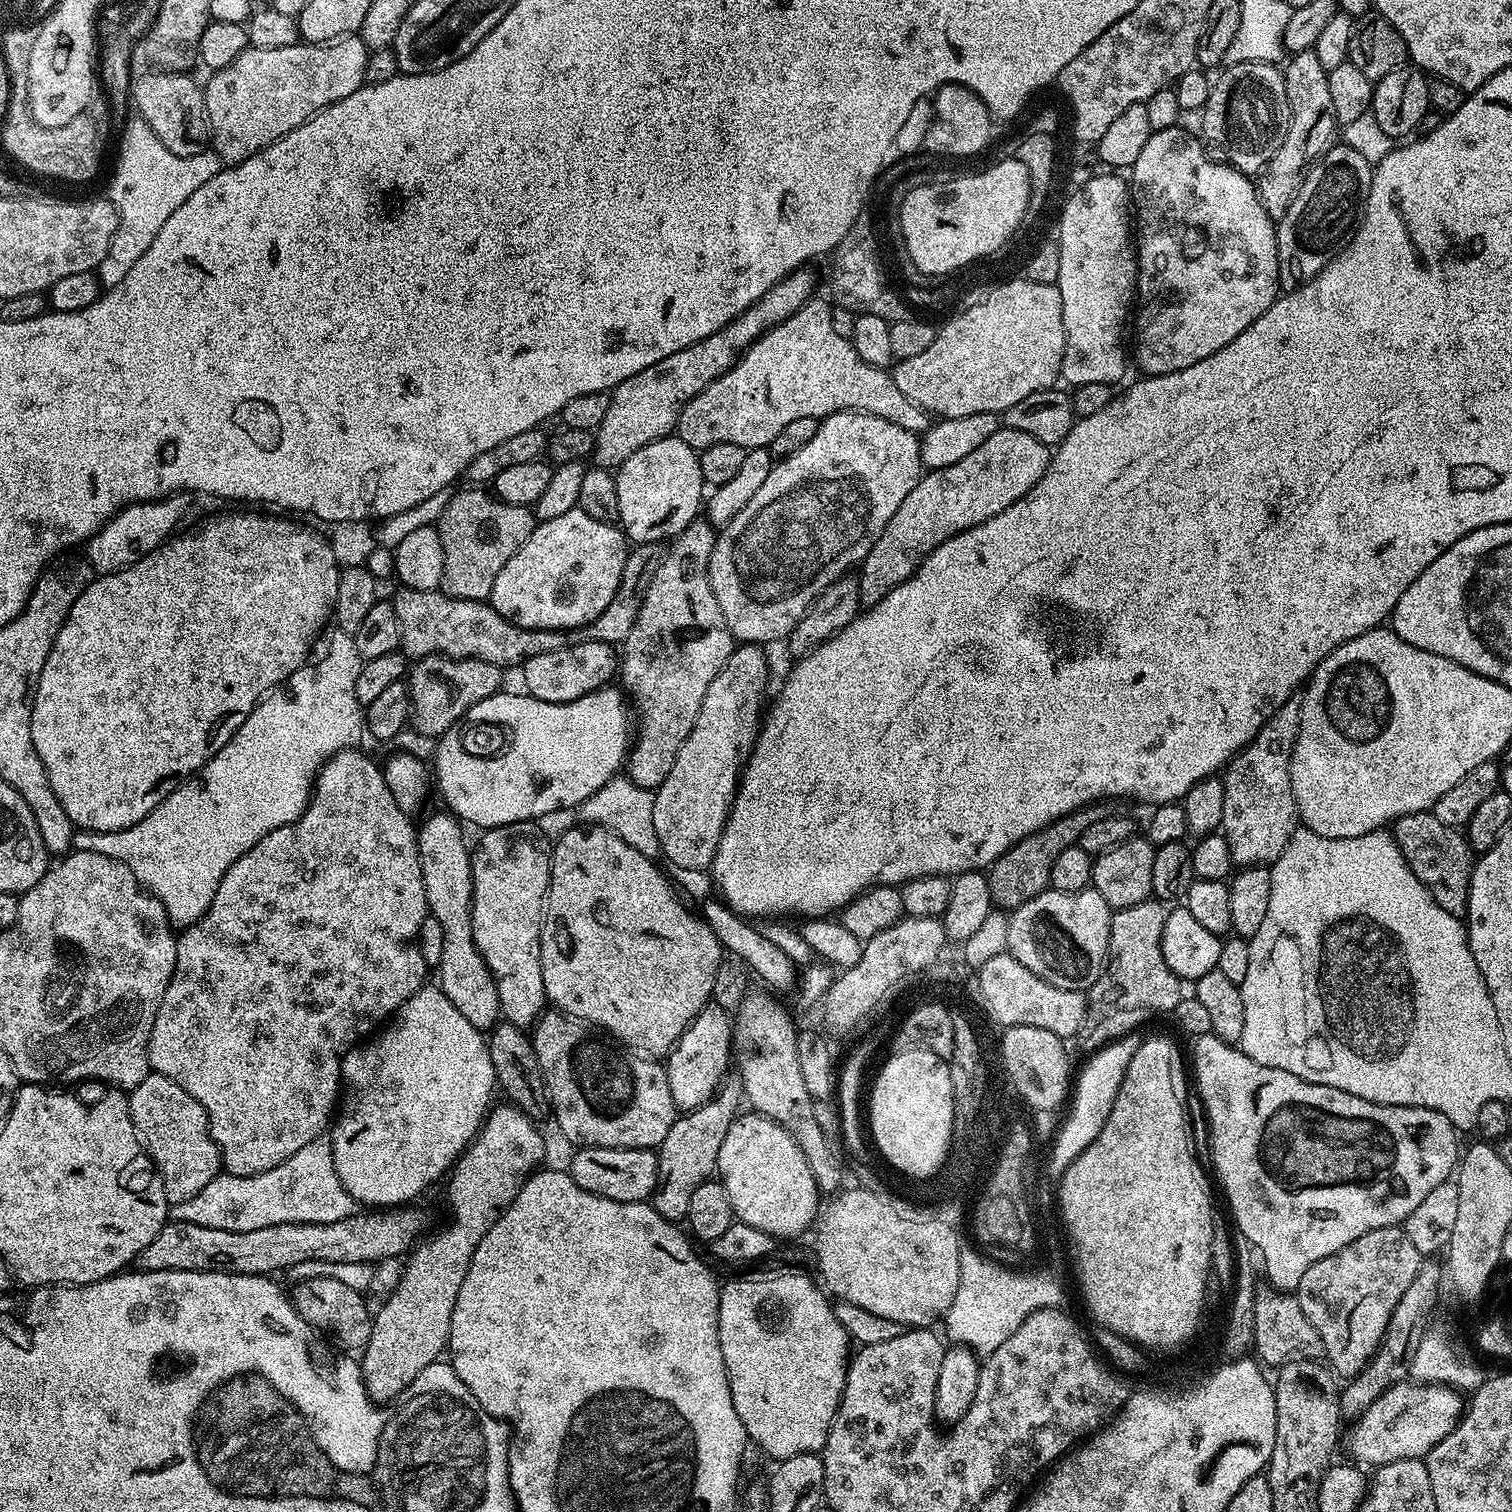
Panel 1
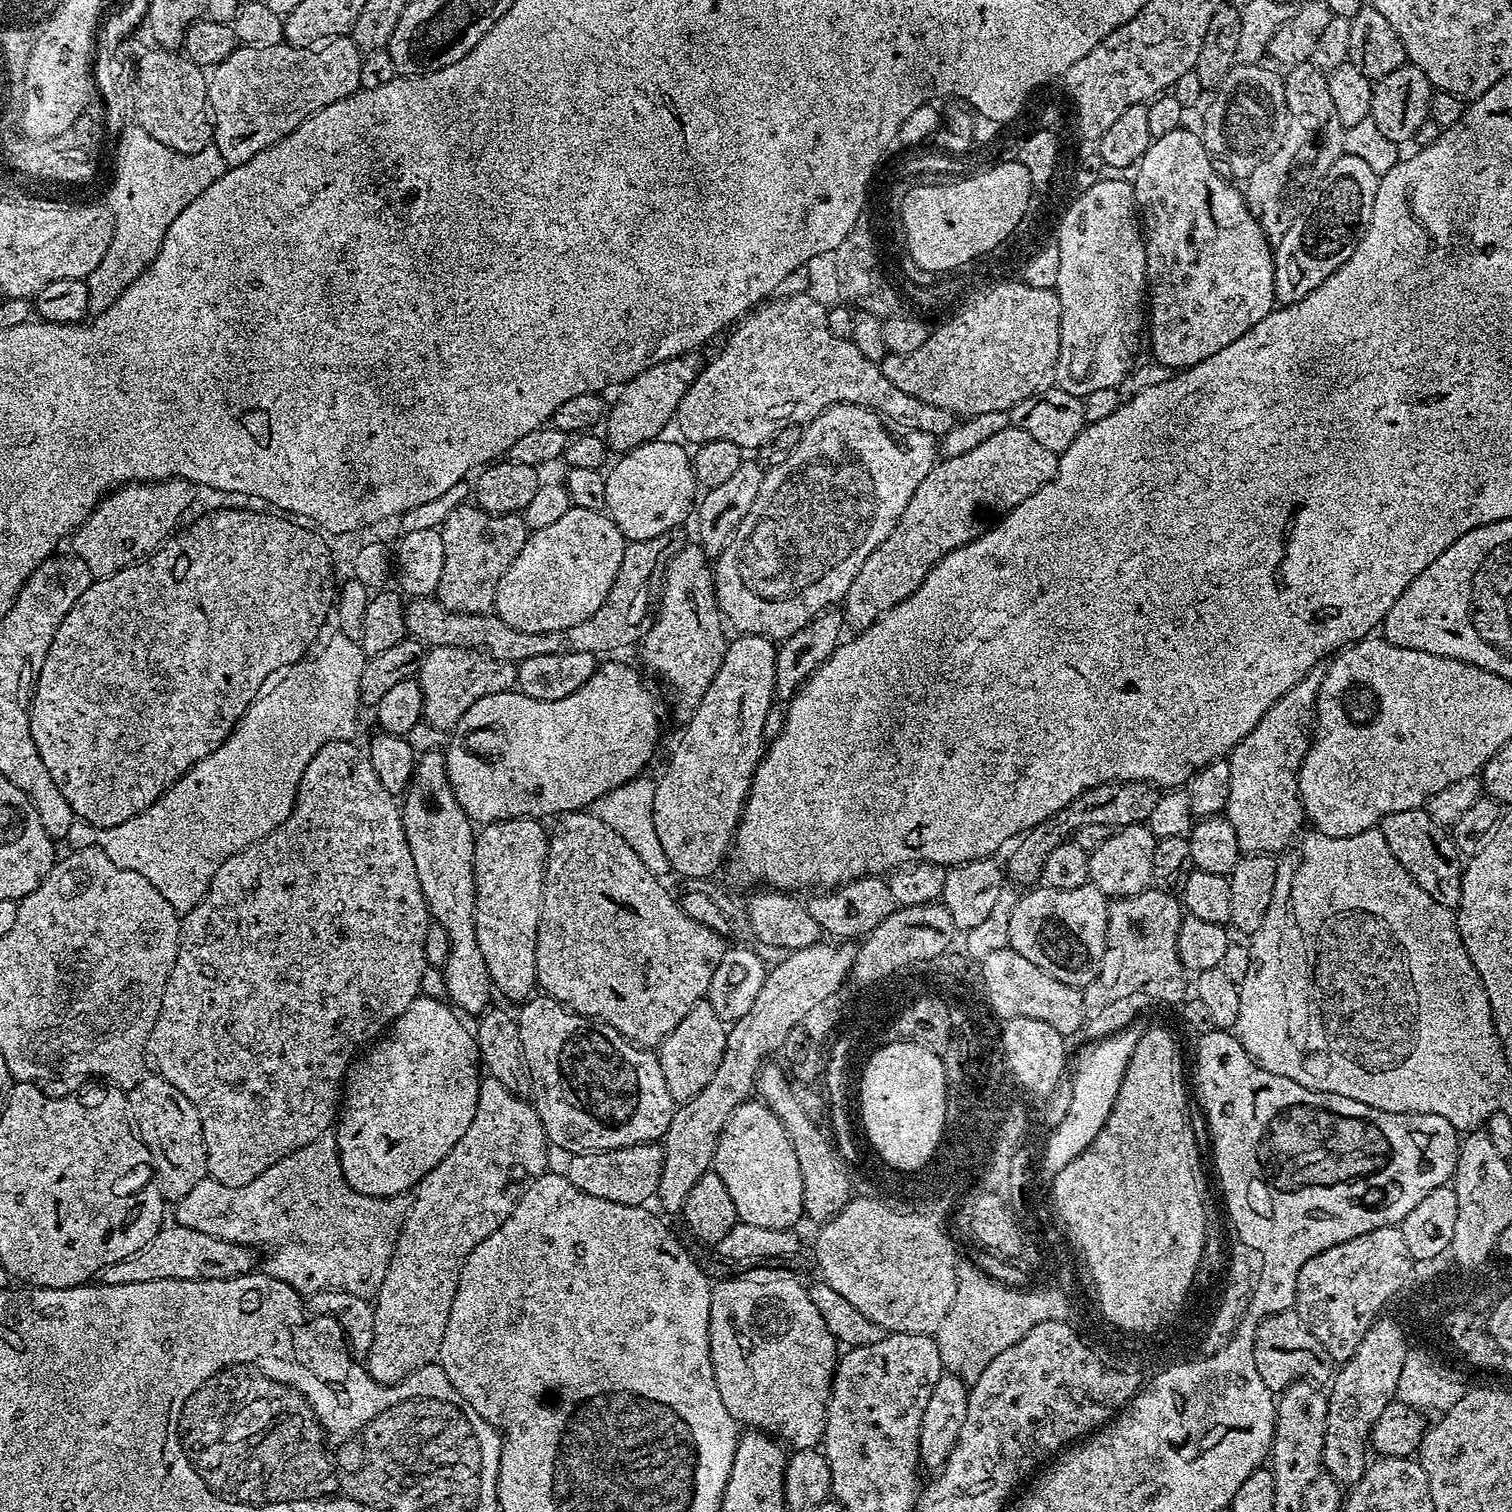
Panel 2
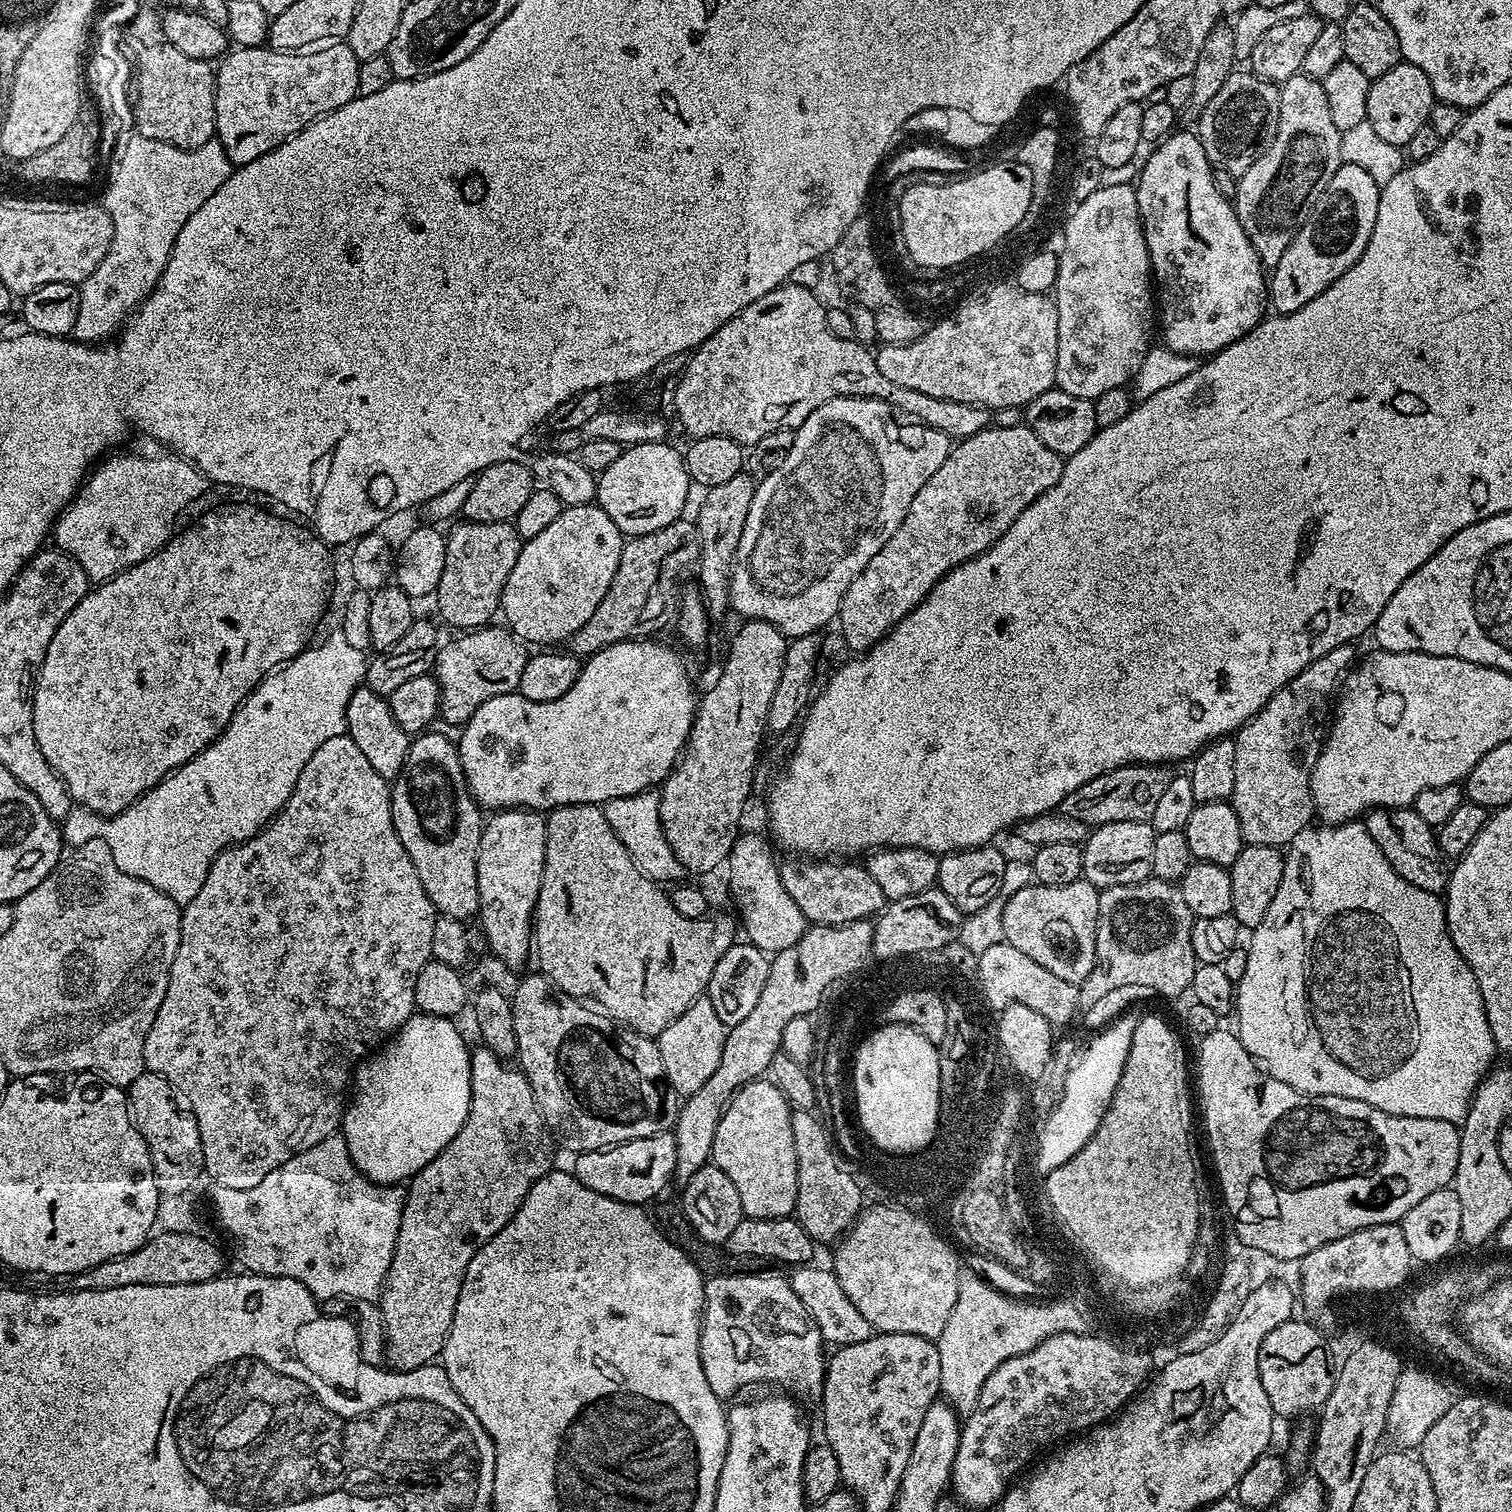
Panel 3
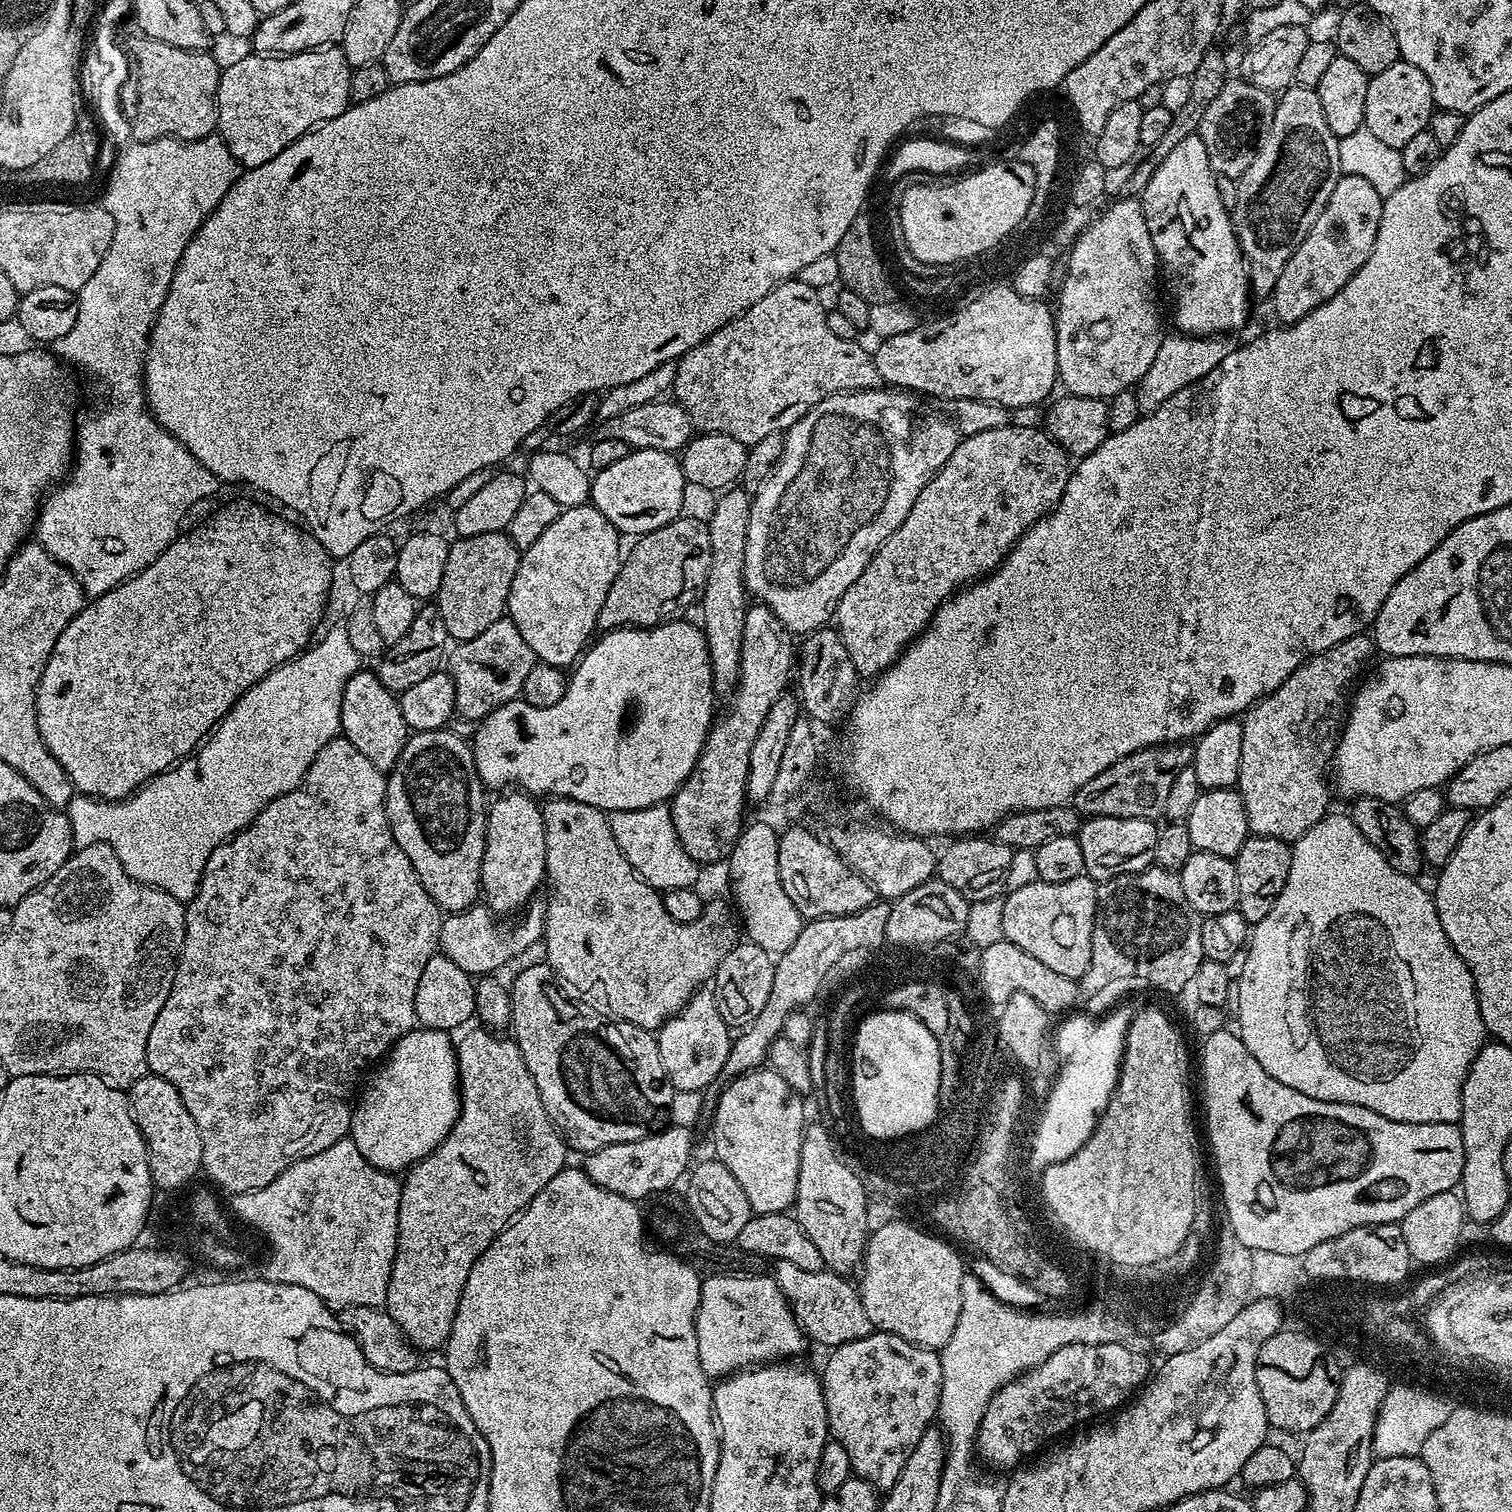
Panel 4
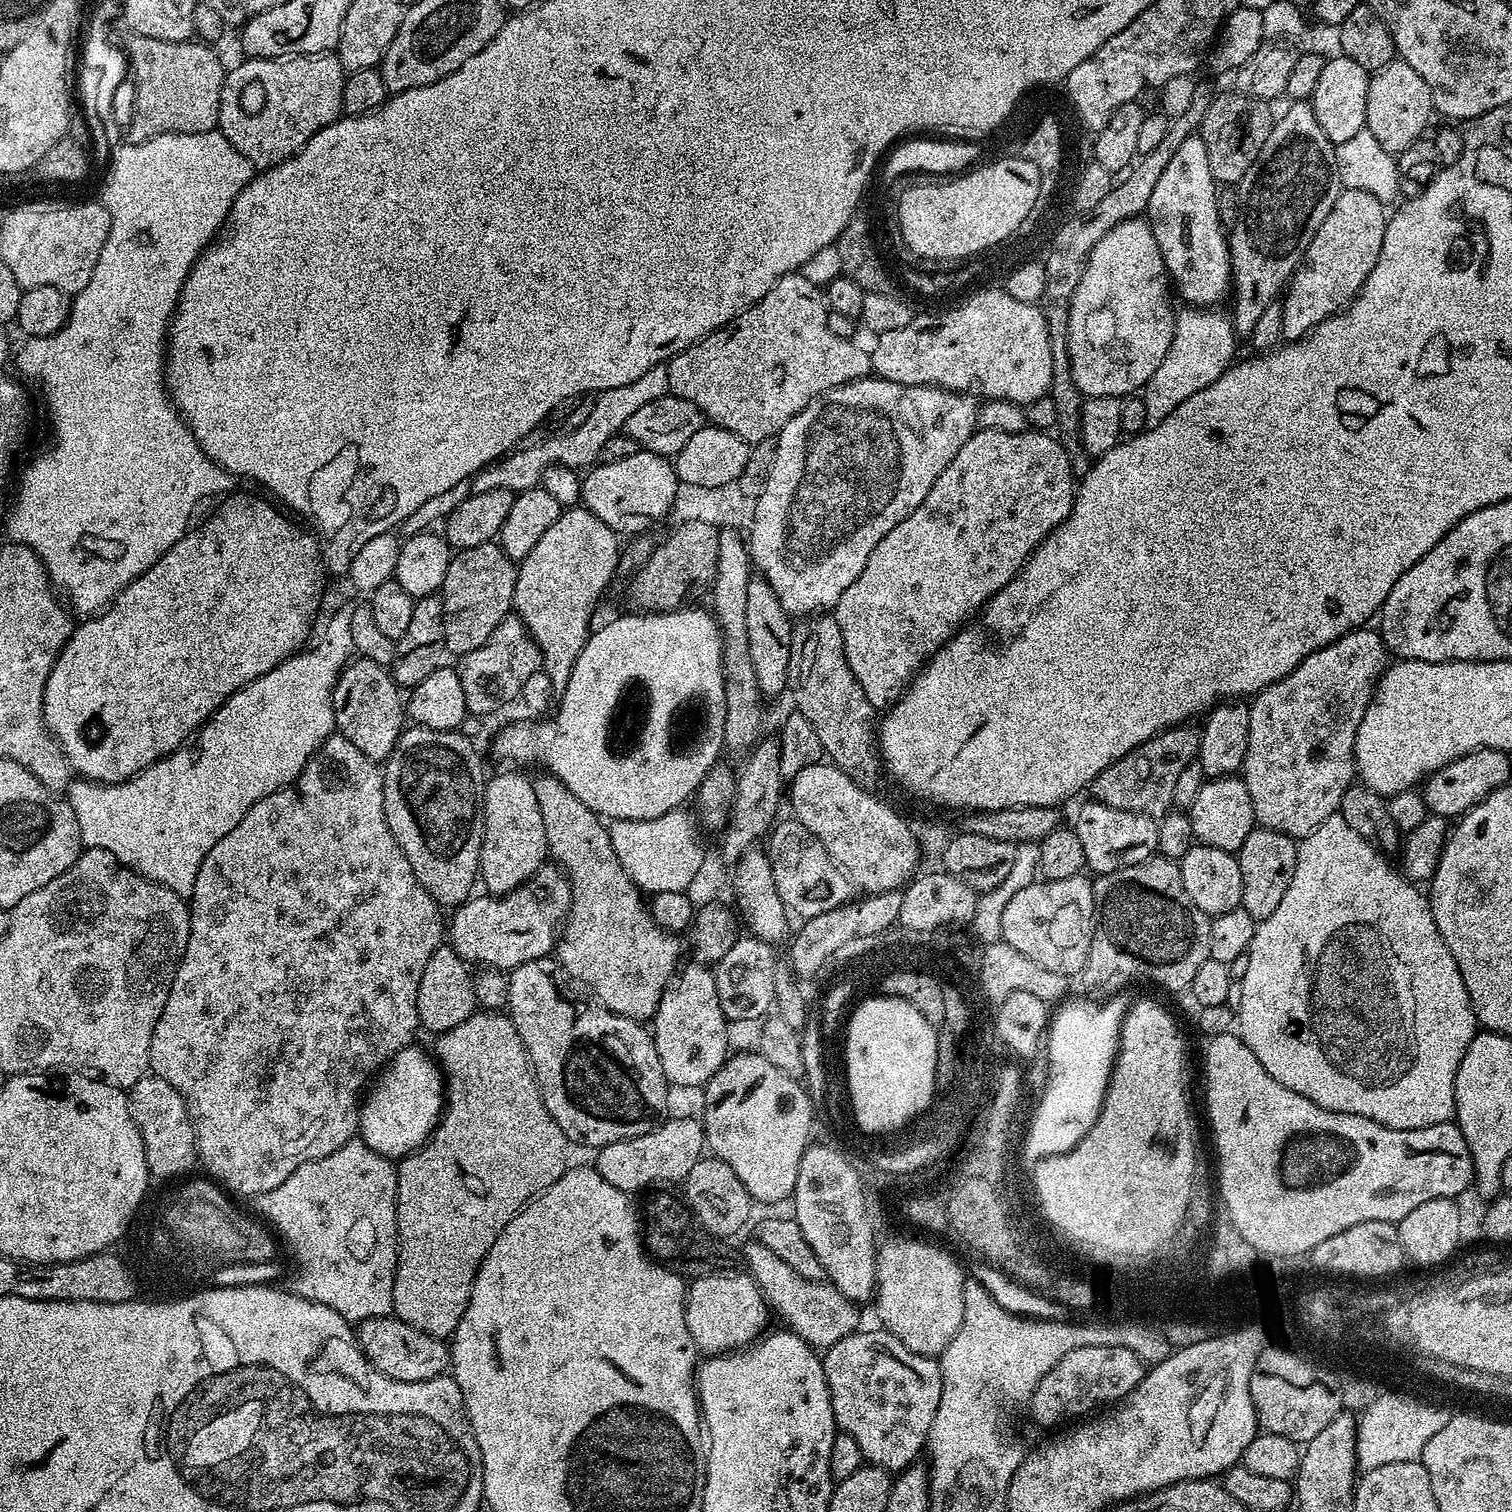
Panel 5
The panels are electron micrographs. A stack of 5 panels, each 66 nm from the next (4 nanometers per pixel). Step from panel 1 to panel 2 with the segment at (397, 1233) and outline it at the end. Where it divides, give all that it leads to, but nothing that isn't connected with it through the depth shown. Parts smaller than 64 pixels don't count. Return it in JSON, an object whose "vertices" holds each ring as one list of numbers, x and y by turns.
{"vertices":[[175,1222,158,1230,142,1250,106,1266,102,1273,105,1284,129,1284,130,1282,154,1282,155,1280,229,1280,249,1275,253,1271,253,1249,246,1244,226,1242,214,1234,202,1234,202,1230,190,1230]]}

